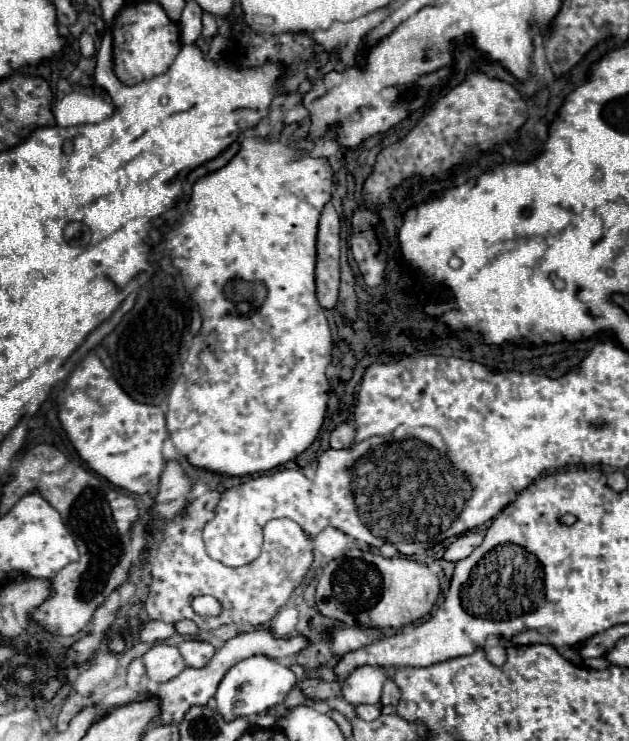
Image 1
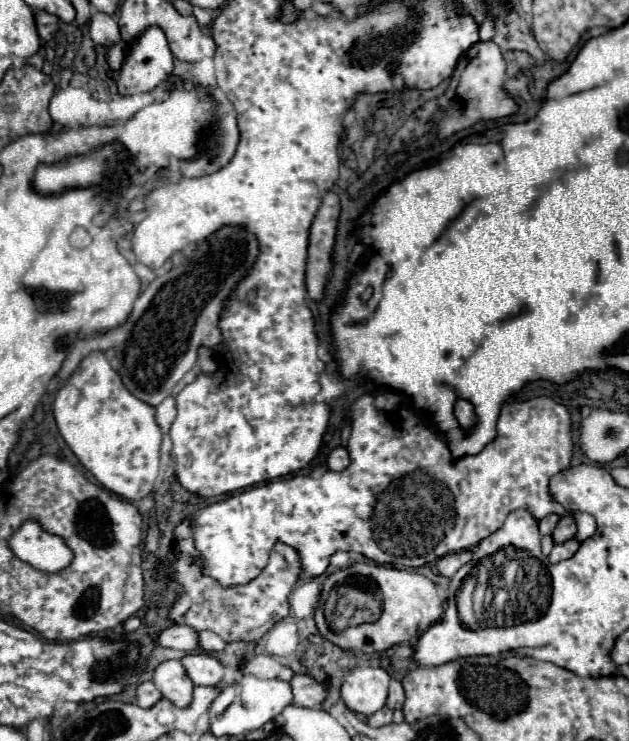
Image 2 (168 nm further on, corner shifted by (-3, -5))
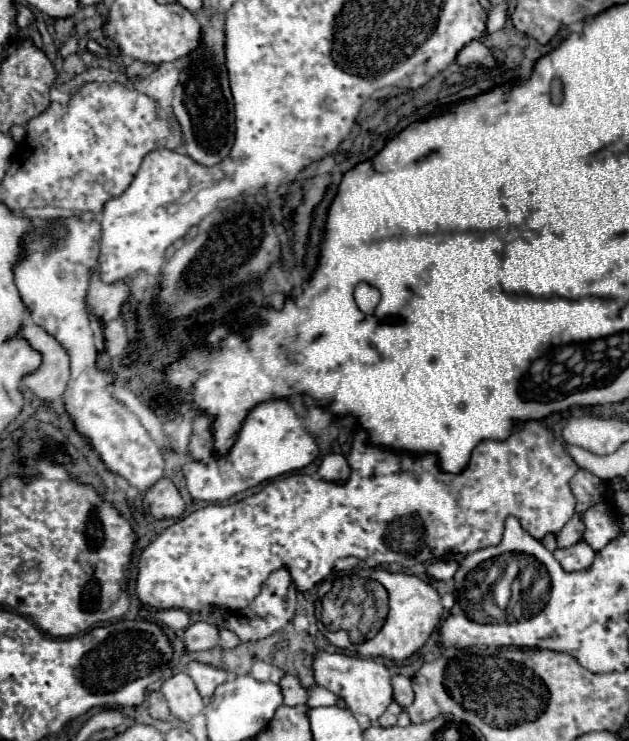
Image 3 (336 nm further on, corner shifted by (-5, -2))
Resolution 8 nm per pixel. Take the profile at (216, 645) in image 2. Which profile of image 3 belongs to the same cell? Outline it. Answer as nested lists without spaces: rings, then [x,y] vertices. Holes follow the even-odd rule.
[[[219,631],[219,647],[223,647],[223,649],[233,649],[233,647],[237,647],[241,641],[237,639],[237,635],[235,633],[231,633],[231,631]]]

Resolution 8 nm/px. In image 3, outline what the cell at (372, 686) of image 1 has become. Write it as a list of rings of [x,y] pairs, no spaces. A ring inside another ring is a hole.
[[[319,651],[315,655],[315,681],[317,685],[333,691],[335,695],[339,695],[347,707],[357,715],[367,715],[369,721],[377,721],[383,711],[387,709],[387,705],[393,701],[393,693],[391,693],[391,675],[389,669],[381,663],[375,663],[373,659],[361,659],[361,657],[347,657],[347,655],[339,655],[339,653],[323,653]]]

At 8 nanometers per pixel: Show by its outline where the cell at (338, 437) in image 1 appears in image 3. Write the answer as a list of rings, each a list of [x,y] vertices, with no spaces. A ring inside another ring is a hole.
[[[331,453],[323,459],[321,467],[319,467],[319,475],[325,481],[335,481],[335,483],[343,483],[349,477],[349,465],[347,459],[341,453]]]

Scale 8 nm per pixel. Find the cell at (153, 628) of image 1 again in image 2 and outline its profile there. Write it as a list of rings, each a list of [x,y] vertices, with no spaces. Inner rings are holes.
[[[173,624],[171,628],[163,630],[159,636],[159,644],[165,648],[175,648],[175,650],[185,650],[185,652],[195,652],[201,648],[199,632],[185,624]]]

